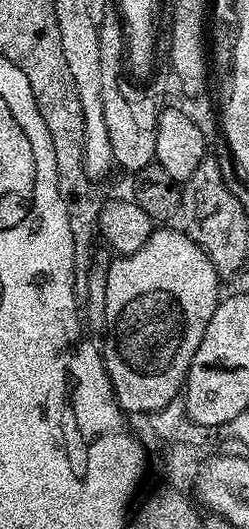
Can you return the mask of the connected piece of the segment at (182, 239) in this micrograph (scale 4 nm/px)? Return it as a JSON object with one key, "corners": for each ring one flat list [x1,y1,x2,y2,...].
{"corners":[[155,227,131,256,109,261,106,341,100,351,114,396,127,414,161,412,180,396,196,346,220,299,220,275,208,254,177,228]]}

